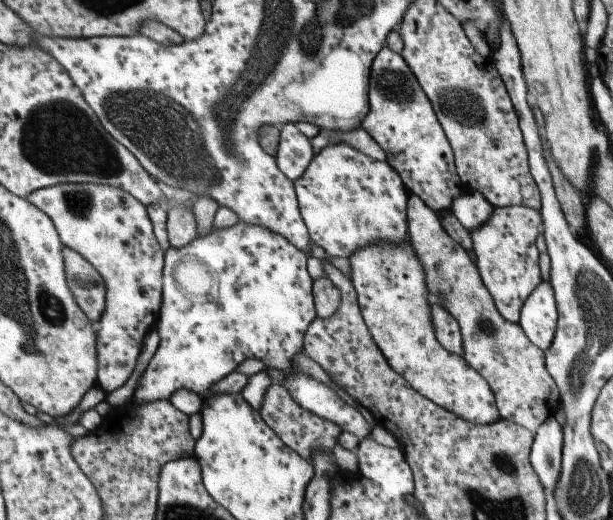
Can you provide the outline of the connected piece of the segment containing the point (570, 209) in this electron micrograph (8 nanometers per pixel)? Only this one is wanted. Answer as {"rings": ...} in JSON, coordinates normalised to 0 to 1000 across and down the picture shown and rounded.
{"rings":[[[886,271],[886,287],[889,306],[894,310],[894,327],[900,338],[902,363],[907,369],[909,387],[914,388],[915,402],[928,427],[928,437],[936,446],[948,446],[949,452],[956,452],[954,400],[948,390],[946,371],[931,360],[931,352],[918,340],[918,333],[905,317],[892,271]]]}

